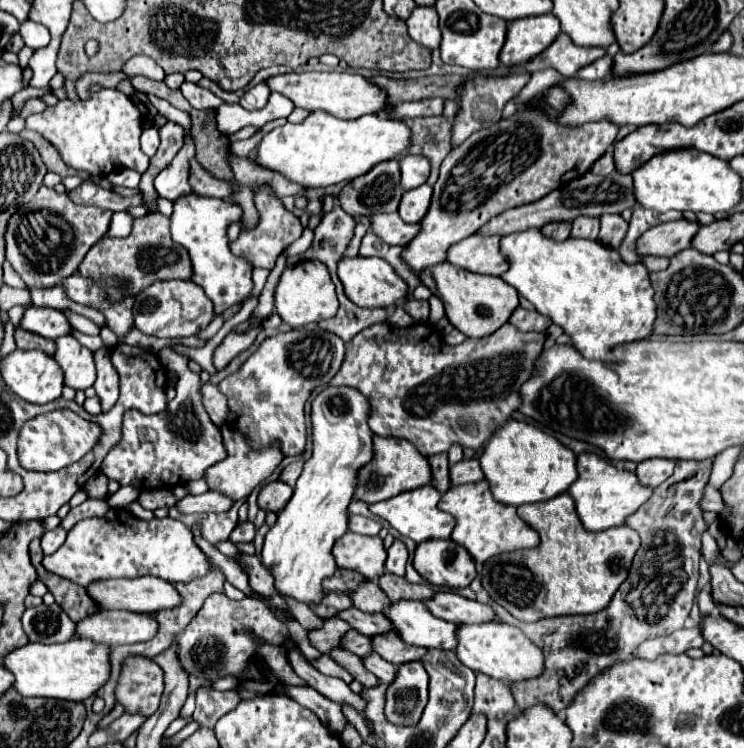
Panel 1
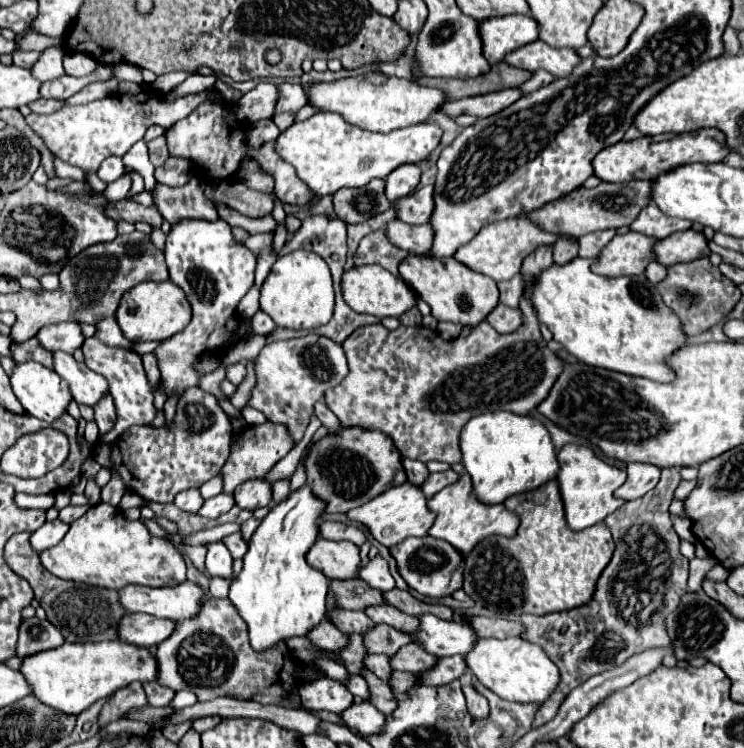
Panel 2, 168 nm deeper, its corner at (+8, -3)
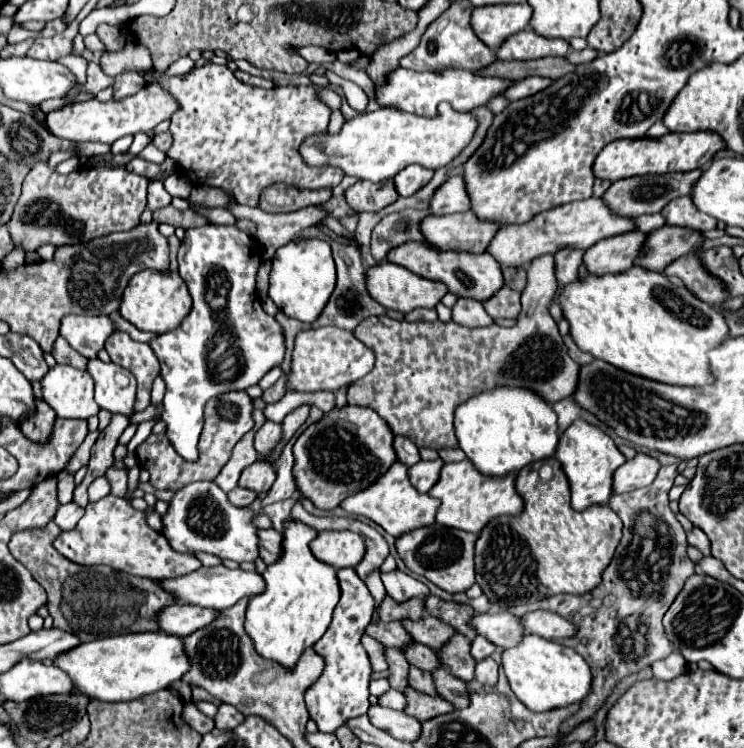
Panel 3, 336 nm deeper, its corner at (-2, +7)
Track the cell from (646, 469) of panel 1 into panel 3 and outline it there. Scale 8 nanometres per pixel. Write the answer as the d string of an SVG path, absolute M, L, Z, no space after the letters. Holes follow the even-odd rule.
M638 452L632 460L626 460L612 476L614 494L632 492L636 488L650 486L660 470L660 462L648 454Z

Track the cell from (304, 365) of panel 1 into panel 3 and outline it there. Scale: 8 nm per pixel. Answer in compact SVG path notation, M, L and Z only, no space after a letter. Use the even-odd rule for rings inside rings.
M322 326L302 330L296 336L296 346L292 354L292 374L288 378L288 390L300 392L318 392L330 390L336 392L338 388L356 382L358 378L366 376L374 368L374 352L364 346L360 340L346 332L344 328Z

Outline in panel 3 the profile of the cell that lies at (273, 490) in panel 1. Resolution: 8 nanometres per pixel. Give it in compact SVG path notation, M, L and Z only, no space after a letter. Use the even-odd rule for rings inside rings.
M256 460L254 464L246 466L240 474L240 482L238 486L242 488L248 488L248 490L254 490L258 494L264 494L270 490L270 486L274 484L276 480L276 470L270 462L264 462L264 460Z

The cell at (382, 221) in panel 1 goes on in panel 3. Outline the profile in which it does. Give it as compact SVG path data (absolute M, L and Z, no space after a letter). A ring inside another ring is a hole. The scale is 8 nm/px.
M472 212L428 216L422 220L422 234L432 246L440 250L464 250L474 254L486 252L498 228L502 228L502 224L478 220Z

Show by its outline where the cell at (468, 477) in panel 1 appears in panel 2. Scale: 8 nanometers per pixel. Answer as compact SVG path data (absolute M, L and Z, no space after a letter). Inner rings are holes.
M452 468L446 470L446 472L436 472L436 474L430 474L430 478L422 484L422 492L426 498L432 498L436 492L440 492L444 486L448 486L450 482L456 482L460 478L458 472L454 472Z

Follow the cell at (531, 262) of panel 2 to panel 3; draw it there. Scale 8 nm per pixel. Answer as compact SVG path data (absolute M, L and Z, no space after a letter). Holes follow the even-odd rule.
M546 254L530 262L528 266L528 284L522 292L522 312L516 326L502 328L498 324L486 328L468 328L456 322L398 322L388 316L372 316L362 320L354 330L354 336L364 342L376 354L376 366L370 374L356 380L348 386L348 404L366 406L378 412L386 420L390 430L398 436L410 438L418 448L428 446L440 450L444 446L458 446L454 434L454 410L458 404L474 396L476 392L494 388L494 386L524 386L538 392L546 402L554 404L558 400L570 398L576 392L580 364L568 356L568 348L558 334L556 322L548 312L548 304L554 300L556 292L556 274L554 274L554 256Z

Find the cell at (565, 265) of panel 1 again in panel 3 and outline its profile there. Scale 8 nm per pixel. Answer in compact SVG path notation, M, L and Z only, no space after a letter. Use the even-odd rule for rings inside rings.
M636 266L622 274L588 274L586 278L568 284L558 298L558 304L562 306L562 312L570 322L570 334L582 352L588 352L594 358L604 360L634 376L670 386L706 386L714 382L708 352L718 348L718 344L722 344L728 336L726 320L706 302L694 298L684 286L670 284L664 274L648 272Z

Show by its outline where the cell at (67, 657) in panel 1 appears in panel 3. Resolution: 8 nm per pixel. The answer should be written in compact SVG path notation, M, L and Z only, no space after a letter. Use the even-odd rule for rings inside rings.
M138 632L98 638L62 654L54 664L72 678L76 692L108 702L128 702L154 694L162 688L170 688L190 670L190 658L186 656L182 638L166 632Z

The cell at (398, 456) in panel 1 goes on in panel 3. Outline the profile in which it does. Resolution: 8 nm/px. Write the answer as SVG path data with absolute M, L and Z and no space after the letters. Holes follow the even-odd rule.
M342 406L342 408L334 408L330 412L326 412L318 422L310 424L296 440L294 444L294 480L296 480L296 488L298 492L312 500L312 504L316 508L322 510L334 510L344 498L348 498L350 494L356 494L364 488L368 488L370 484L374 484L388 468L392 462L396 462L396 452L392 446L394 434L390 432L388 424L370 408L362 408L362 406Z

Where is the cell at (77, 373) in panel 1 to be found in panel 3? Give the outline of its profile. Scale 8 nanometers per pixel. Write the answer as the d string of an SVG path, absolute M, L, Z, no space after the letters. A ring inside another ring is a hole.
M90 360L88 362L88 374L94 378L96 384L96 402L100 408L108 410L110 414L122 414L122 416L132 416L134 414L134 400L136 400L136 380L132 372L108 362L104 364L102 360Z

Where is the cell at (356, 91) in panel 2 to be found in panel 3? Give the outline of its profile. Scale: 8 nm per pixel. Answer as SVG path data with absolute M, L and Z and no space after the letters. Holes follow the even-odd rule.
M406 68L394 70L388 80L376 88L376 100L380 106L394 106L418 116L438 116L438 104L450 102L456 112L470 112L478 106L486 106L492 98L510 88L514 80L502 80L498 76L480 76L472 70L442 70L442 72L414 72Z

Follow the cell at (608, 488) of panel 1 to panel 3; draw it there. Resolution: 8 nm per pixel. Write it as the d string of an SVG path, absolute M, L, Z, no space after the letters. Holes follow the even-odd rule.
M576 420L568 426L568 430L558 442L554 456L558 458L564 474L568 476L572 490L572 508L576 510L584 510L592 504L606 504L612 496L612 474L618 466L626 462L624 454L616 448L614 440L608 434L604 434L598 426L592 426L584 420Z

